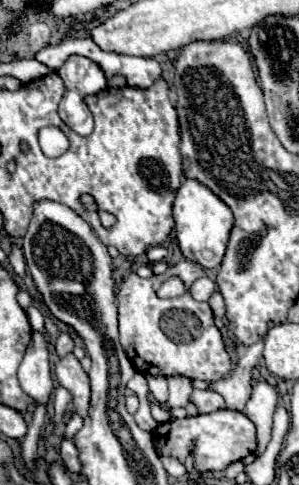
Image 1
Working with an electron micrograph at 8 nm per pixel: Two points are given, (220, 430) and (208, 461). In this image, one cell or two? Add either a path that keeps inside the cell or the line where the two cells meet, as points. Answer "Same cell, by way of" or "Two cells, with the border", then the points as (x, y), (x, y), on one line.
Same cell, by way of (217, 449)

